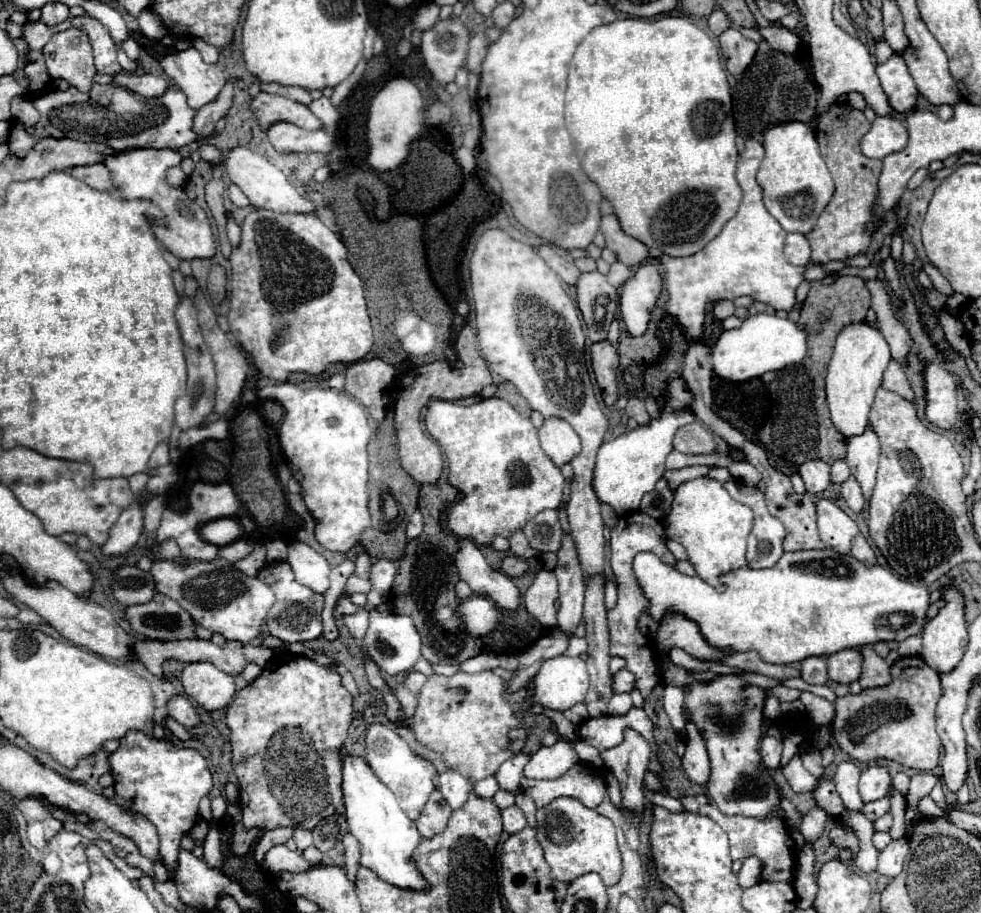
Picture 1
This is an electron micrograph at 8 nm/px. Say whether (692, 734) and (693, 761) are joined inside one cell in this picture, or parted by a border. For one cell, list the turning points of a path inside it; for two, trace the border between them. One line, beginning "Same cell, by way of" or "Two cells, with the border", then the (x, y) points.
Same cell, by way of (696, 748)

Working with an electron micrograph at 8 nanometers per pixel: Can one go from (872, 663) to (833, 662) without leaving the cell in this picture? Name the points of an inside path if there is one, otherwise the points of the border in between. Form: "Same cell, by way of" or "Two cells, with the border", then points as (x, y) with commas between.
Two cells, with the border (859, 680), (862, 675), (863, 666), (863, 656), (860, 648)

